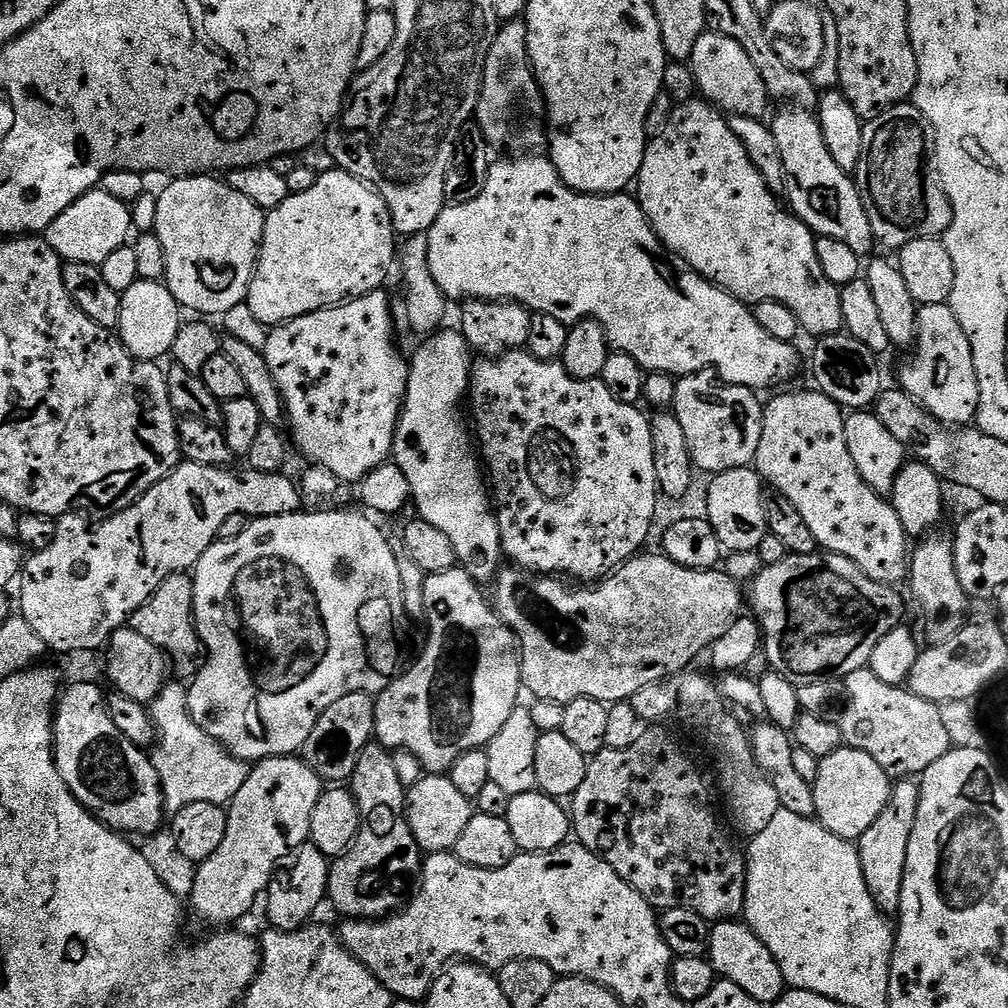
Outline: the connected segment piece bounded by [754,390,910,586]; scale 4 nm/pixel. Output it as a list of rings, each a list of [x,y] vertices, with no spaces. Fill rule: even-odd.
[[[811,390],[812,392],[784,392],[781,396],[776,396],[772,401],[764,404],[764,421],[762,422],[762,442],[758,442],[758,454],[754,461],[754,467],[760,474],[760,479],[773,492],[781,492],[786,498],[790,498],[790,503],[798,509],[798,514],[802,514],[802,519],[806,522],[806,526],[810,526],[811,532],[814,534],[817,545],[825,552],[833,552],[839,556],[850,558],[850,562],[854,562],[854,566],[858,566],[858,570],[862,570],[870,578],[874,578],[883,584],[899,585],[907,577],[908,561],[910,559],[910,537],[904,533],[902,522],[898,522],[898,514],[894,510],[894,506],[881,493],[875,492],[870,486],[866,486],[866,482],[862,478],[862,474],[858,474],[858,466],[854,466],[854,458],[850,458],[850,450],[846,447],[846,430],[844,429],[845,413],[840,405],[831,400],[825,392],[819,390]]]

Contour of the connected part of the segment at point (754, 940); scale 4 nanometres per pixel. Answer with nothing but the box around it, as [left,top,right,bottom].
[708,919,786,1006]

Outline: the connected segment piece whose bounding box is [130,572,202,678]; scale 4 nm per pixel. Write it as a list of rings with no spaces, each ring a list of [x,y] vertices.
[[[179,572],[166,578],[166,582],[162,582],[162,586],[158,586],[158,590],[154,590],[152,597],[132,615],[130,626],[138,634],[142,634],[142,638],[154,642],[154,646],[160,648],[160,651],[174,665],[175,675],[176,672],[185,678],[196,675],[198,671],[196,655],[201,655],[202,645],[200,636],[196,632],[194,586],[191,575]]]

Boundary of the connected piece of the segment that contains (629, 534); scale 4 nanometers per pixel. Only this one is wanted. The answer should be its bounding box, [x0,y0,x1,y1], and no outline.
[467,350,656,582]

